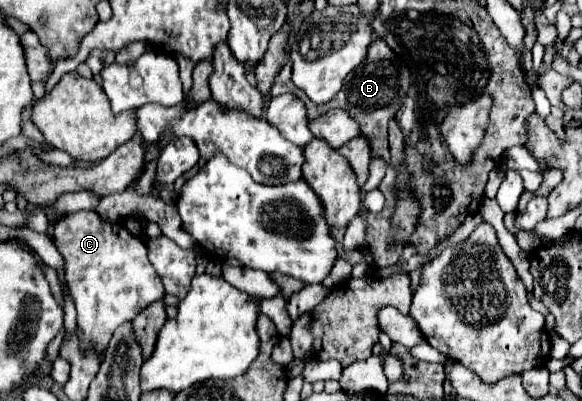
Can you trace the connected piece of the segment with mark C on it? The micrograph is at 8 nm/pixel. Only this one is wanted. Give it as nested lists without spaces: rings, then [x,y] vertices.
[[[96,211],[68,213],[56,223],[54,245],[64,257],[66,283],[78,309],[80,347],[96,345],[104,351],[118,325],[164,297],[164,285],[146,257],[146,241],[128,233],[122,221],[102,223]]]

